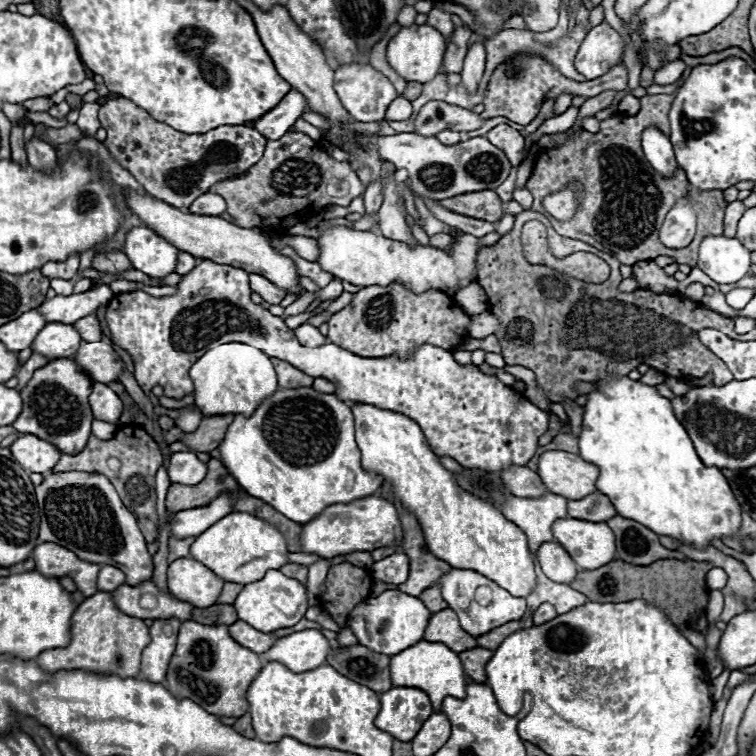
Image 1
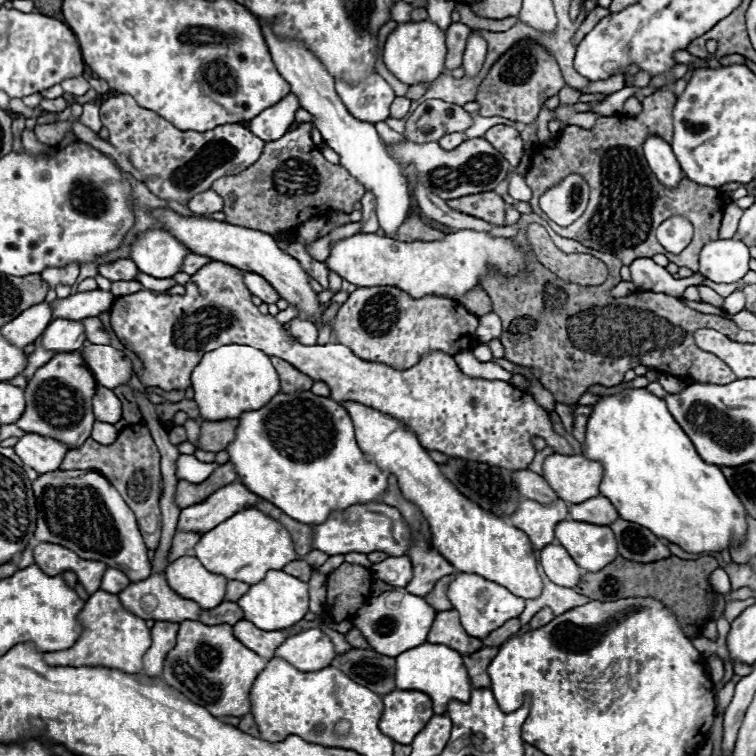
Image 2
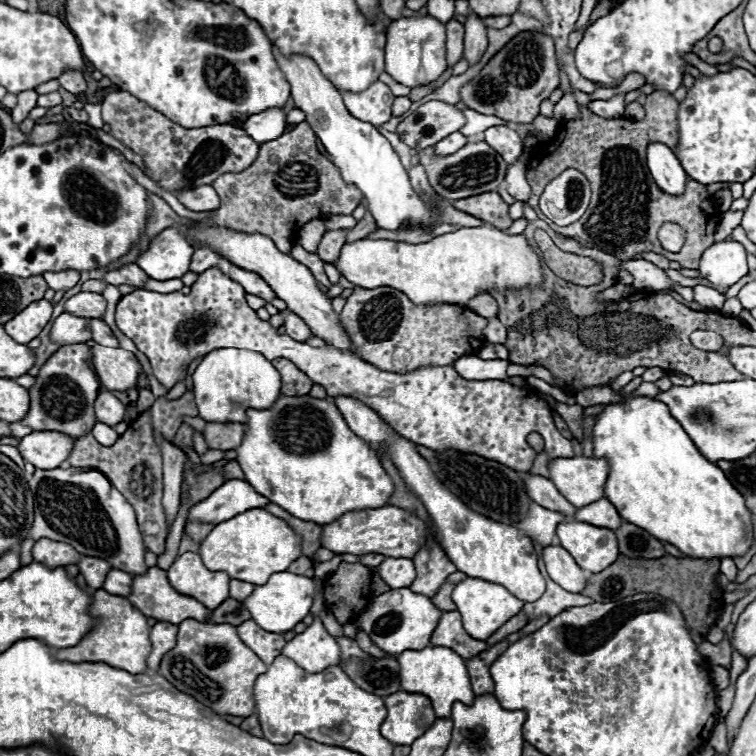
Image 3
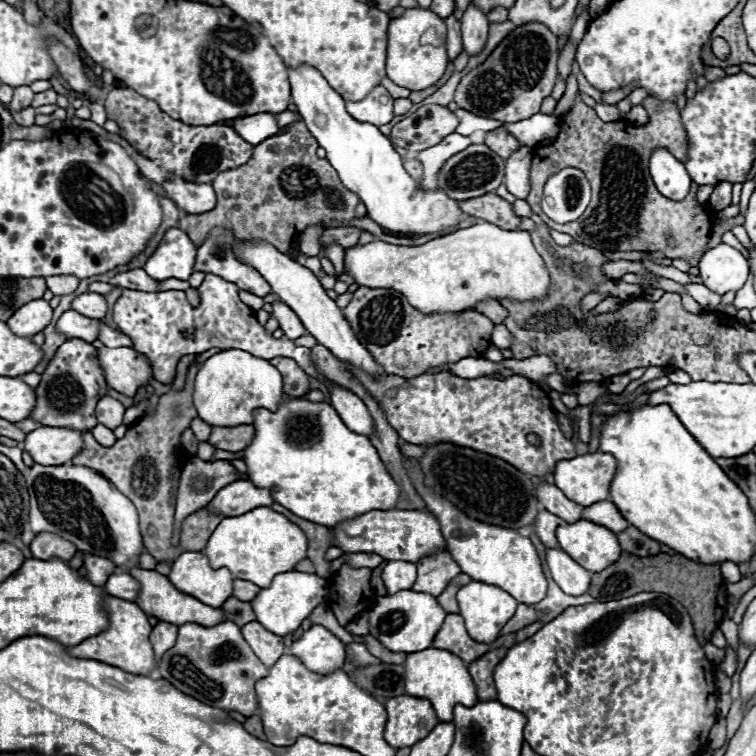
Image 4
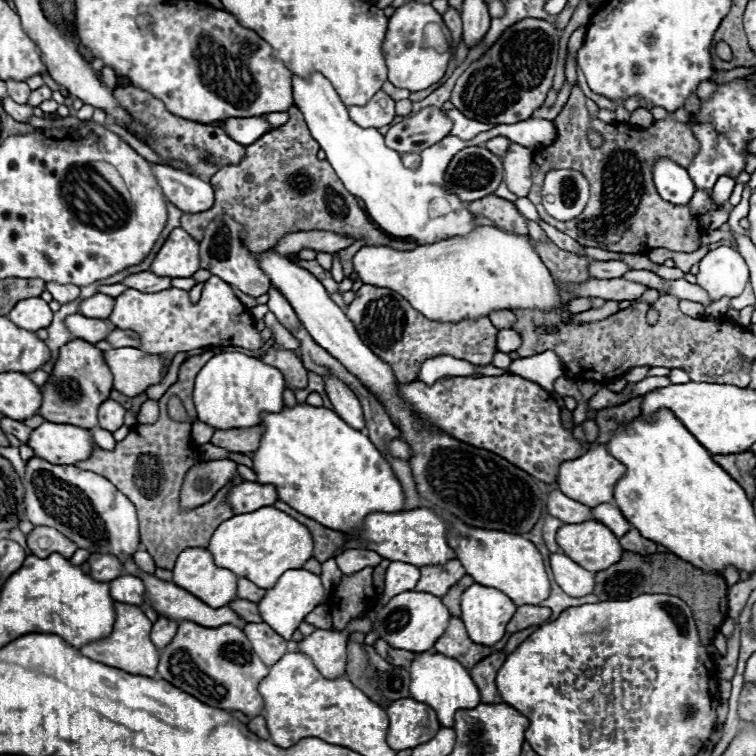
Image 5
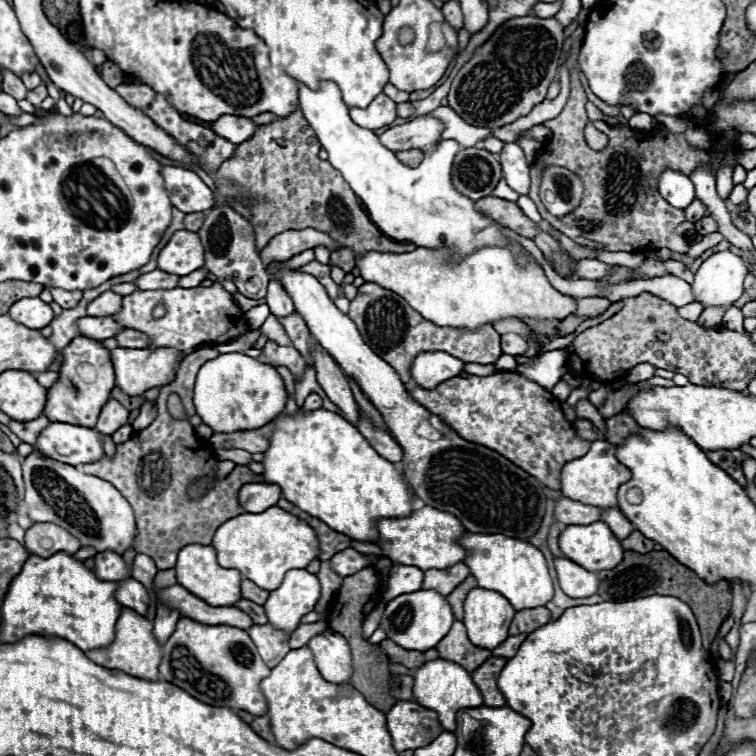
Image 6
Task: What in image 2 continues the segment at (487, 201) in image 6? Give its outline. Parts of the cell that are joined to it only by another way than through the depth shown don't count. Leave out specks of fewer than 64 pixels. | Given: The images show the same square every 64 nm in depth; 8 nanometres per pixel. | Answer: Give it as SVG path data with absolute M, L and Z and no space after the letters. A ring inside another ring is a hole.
M480 192L476 196L462 196L456 200L448 200L452 208L458 212L468 212L470 216L482 218L494 226L504 226L506 202L496 192Z

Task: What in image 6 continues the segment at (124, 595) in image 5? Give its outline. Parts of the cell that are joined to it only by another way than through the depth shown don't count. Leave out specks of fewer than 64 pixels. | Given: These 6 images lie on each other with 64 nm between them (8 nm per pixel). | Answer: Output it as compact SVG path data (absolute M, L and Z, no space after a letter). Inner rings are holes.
M134 578L122 580L118 584L120 584L120 588L116 590L116 600L122 606L132 608L132 610L136 610L142 616L148 616L148 604L150 604L148 590L140 582L136 582Z

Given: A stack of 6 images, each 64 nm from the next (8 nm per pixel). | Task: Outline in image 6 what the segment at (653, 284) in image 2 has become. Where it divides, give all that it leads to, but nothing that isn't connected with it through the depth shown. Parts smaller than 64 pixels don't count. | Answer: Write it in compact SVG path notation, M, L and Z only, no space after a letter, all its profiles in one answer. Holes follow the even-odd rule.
M584 258L584 260L578 260L576 274L578 274L578 278L598 280L600 276L608 274L608 268L612 268L612 266L608 266L604 262L598 262L598 260L592 260L592 258Z

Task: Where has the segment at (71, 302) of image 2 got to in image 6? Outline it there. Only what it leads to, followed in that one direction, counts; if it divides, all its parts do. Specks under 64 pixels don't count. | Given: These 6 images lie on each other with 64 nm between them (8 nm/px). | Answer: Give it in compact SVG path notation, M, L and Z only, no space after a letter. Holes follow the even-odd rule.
M108 290L88 304L88 314L90 316L112 316L120 312L120 308L122 308L122 296Z

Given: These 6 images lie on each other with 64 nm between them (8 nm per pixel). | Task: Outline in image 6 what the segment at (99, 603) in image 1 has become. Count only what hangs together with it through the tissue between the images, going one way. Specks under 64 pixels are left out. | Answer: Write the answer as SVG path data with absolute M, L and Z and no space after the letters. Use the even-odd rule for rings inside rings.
M122 608L122 614L116 622L116 640L108 648L88 650L86 656L104 668L116 668L144 680L160 680L158 666L162 662L162 644L152 634L152 622L130 608Z

